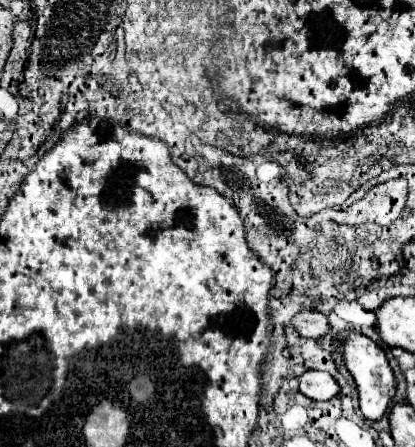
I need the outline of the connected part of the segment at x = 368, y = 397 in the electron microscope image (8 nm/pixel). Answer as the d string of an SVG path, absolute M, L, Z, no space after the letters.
M350 332L340 344L340 356L356 384L358 398L360 398L360 410L362 410L364 418L380 420L388 412L388 404L396 392L396 380L394 380L394 372L388 364L386 352L368 336L364 336L360 332Z

